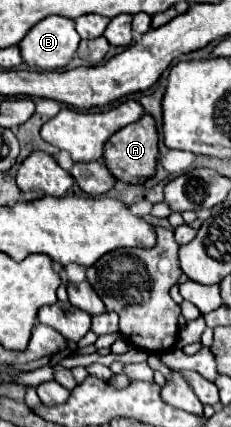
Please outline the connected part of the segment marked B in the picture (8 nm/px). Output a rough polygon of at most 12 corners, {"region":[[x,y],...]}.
{"region":[[47,16],[19,42],[37,70],[65,68],[81,42],[63,16]]}

